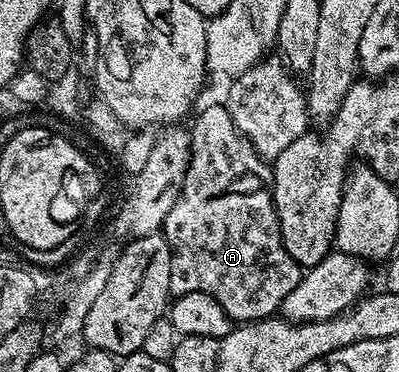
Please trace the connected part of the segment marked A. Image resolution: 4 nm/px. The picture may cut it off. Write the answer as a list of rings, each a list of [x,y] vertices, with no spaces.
[[[224,105],[209,106],[189,130],[191,152],[185,183],[175,200],[175,208],[167,212],[163,233],[171,248],[170,295],[207,292],[215,296],[234,323],[260,322],[276,315],[283,300],[299,284],[303,267],[287,252],[281,239],[279,216],[273,203],[273,171],[270,163],[243,137]]]

